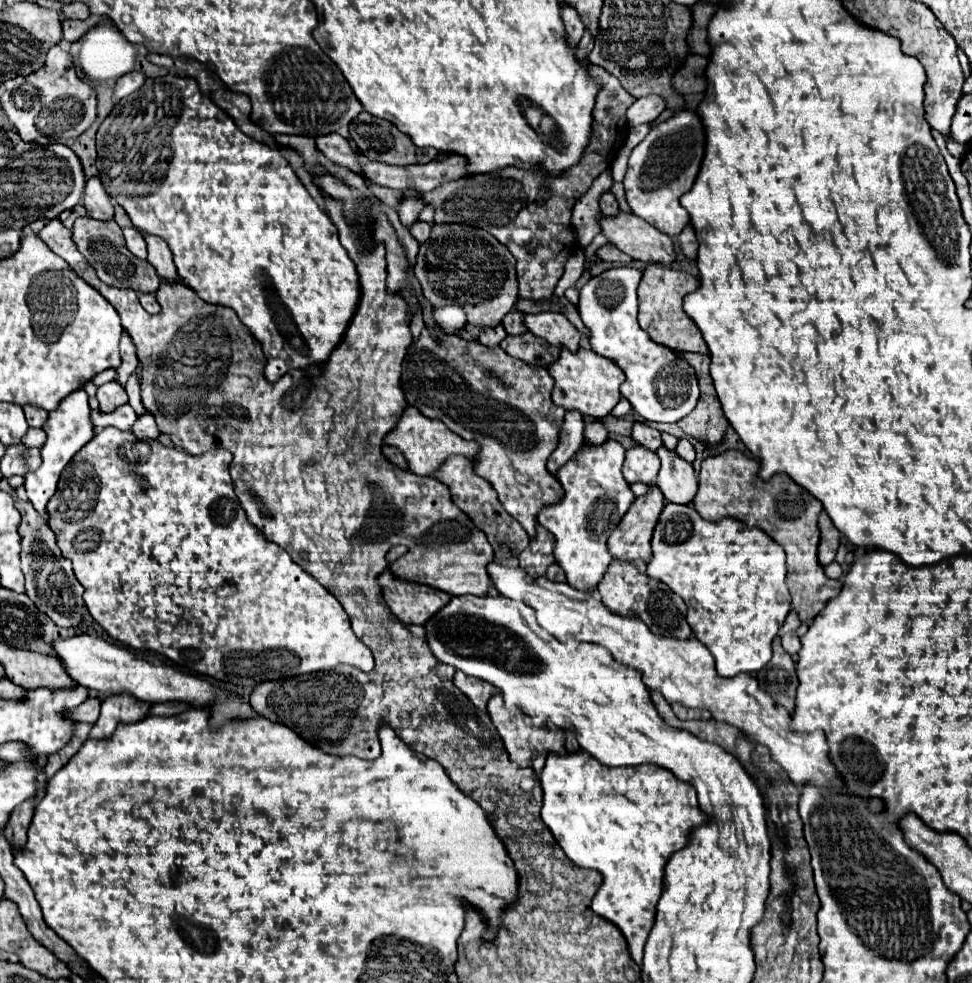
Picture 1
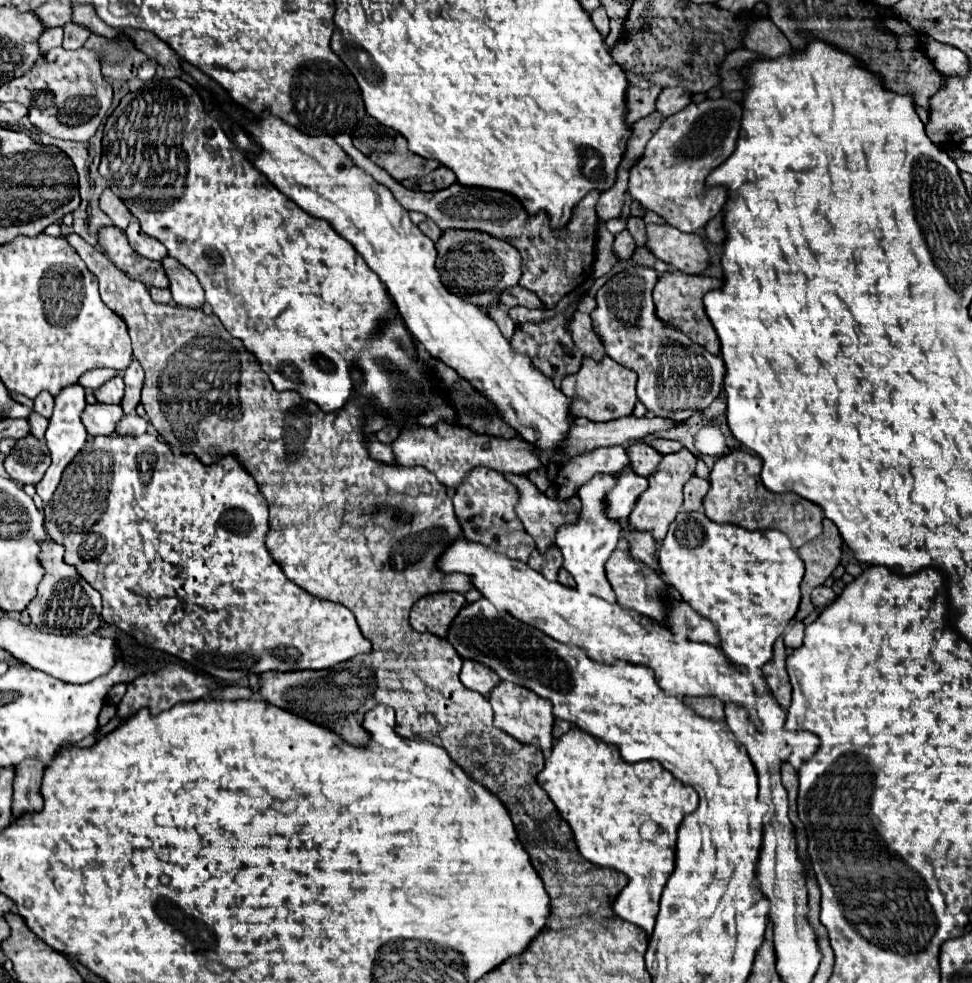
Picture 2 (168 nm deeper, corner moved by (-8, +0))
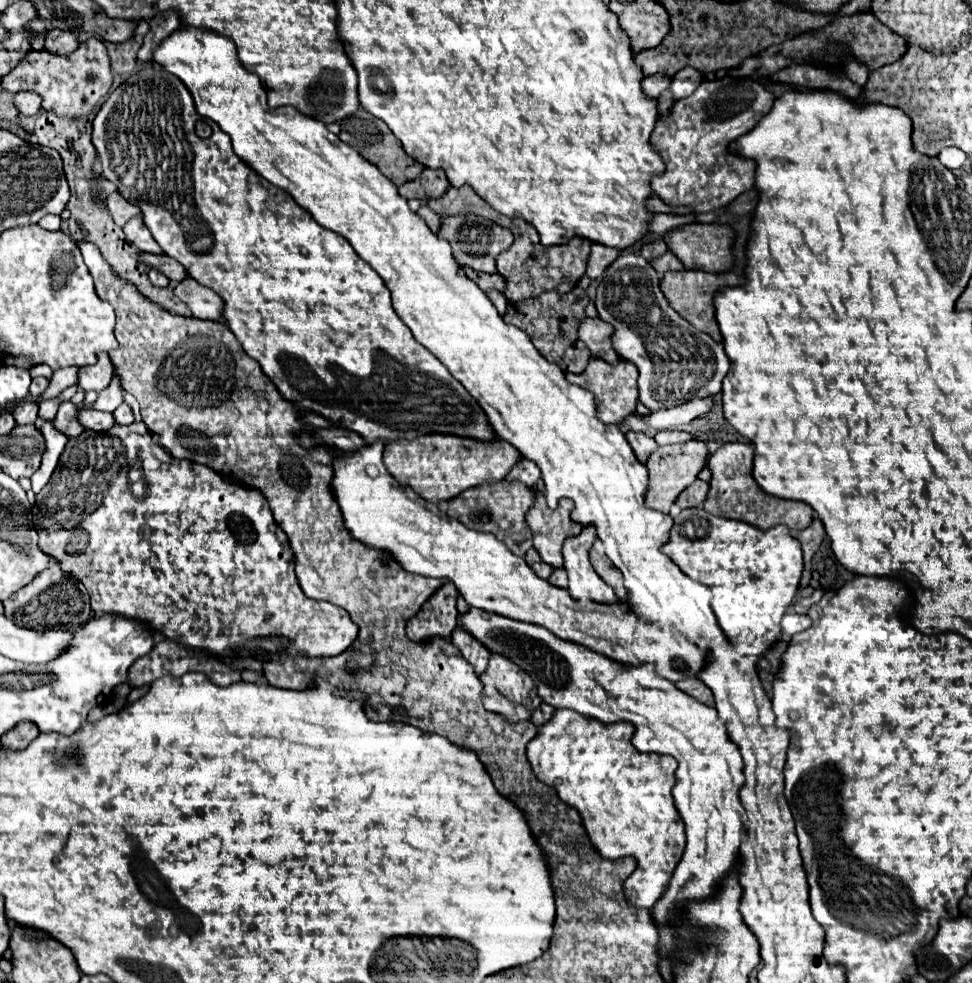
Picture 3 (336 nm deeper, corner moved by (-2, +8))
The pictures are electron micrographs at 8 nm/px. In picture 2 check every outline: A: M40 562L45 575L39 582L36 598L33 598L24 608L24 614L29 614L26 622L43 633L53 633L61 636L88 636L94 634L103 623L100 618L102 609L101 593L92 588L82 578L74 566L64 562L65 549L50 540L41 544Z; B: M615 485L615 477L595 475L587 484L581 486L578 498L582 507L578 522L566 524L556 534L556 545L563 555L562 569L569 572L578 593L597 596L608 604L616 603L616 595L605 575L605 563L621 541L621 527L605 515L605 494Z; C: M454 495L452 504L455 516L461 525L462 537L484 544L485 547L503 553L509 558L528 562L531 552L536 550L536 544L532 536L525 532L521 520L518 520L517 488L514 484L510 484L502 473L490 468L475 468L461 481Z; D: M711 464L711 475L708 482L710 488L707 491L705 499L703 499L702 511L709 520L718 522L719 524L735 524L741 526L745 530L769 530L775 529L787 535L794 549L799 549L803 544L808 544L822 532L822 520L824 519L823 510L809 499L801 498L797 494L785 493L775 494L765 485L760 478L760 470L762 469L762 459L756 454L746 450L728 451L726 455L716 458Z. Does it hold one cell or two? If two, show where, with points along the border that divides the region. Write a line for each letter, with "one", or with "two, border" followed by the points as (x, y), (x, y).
A: one
B: one
C: one
D: one

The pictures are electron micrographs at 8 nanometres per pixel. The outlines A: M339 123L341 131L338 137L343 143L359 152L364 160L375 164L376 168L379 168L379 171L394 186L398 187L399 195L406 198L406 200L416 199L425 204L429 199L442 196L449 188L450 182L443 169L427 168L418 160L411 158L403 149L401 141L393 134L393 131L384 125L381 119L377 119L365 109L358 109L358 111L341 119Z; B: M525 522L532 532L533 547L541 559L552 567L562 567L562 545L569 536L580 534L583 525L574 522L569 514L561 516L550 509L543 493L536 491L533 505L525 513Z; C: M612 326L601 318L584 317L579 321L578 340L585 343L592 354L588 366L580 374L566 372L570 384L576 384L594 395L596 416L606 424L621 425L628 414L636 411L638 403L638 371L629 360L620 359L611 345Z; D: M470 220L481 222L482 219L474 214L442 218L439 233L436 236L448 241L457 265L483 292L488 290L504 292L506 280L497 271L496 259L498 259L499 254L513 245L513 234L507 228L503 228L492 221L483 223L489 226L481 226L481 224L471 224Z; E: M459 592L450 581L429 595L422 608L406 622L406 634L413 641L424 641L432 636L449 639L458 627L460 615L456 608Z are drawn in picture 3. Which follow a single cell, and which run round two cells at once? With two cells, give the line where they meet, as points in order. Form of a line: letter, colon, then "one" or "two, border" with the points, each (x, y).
A: two, border (426, 167), (417, 176), (397, 186)
B: one
C: two, border (592, 357), (603, 359), (612, 364), (620, 359)
D: two, border (463, 270), (470, 268), (483, 272), (497, 273)
E: one

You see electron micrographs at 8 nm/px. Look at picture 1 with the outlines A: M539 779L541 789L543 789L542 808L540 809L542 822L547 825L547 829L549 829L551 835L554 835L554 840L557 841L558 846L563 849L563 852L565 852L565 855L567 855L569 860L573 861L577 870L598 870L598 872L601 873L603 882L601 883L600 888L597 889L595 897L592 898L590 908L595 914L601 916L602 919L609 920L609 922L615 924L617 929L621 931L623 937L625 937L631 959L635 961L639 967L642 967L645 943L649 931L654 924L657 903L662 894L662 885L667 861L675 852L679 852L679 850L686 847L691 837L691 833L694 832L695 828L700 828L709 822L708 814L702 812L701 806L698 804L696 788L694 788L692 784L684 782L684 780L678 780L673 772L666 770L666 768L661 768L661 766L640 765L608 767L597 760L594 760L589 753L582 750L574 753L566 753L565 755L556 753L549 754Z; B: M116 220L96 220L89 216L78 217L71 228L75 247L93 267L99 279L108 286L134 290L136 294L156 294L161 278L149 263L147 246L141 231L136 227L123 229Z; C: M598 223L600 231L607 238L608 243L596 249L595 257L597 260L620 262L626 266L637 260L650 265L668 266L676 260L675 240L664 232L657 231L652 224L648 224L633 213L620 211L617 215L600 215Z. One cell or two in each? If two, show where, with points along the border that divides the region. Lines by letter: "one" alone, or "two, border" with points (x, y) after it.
A: one
B: two, border (122, 229), (124, 244), (139, 258), (145, 259)
C: two, border (608, 243), (616, 245), (633, 261)

